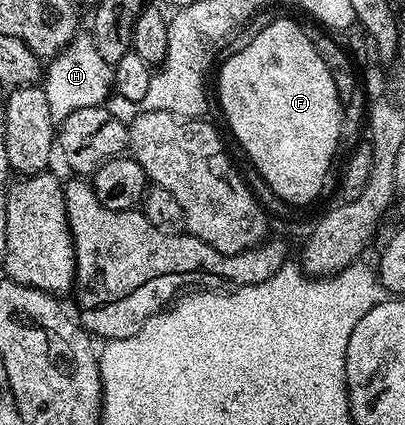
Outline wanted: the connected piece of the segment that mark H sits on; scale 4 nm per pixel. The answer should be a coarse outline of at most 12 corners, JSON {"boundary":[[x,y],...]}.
{"boundary":[[76,34],[46,65],[41,86],[62,122],[106,105],[115,70]]}

